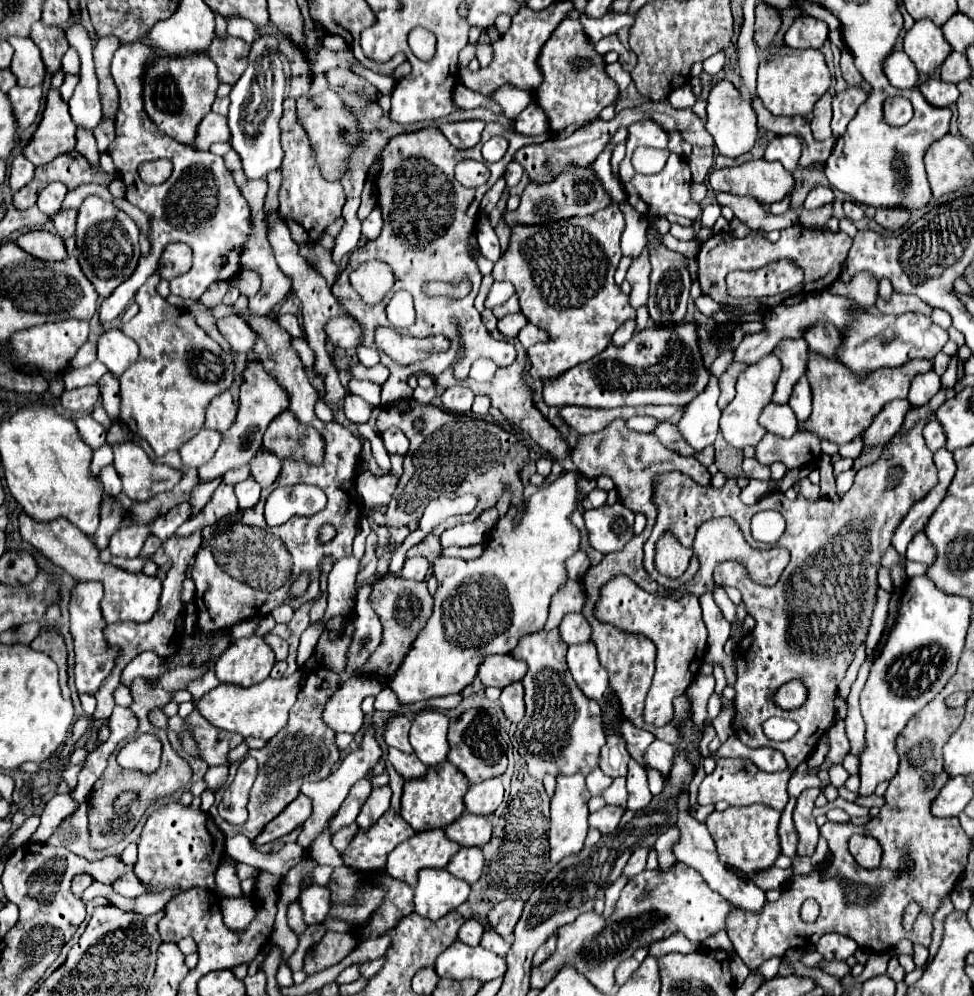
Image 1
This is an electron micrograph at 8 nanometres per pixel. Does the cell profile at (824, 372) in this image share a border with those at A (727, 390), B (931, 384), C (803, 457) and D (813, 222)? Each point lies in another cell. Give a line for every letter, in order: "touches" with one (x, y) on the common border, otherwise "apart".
A: apart
B: touches (912, 381)
C: touches (810, 433)
D: apart

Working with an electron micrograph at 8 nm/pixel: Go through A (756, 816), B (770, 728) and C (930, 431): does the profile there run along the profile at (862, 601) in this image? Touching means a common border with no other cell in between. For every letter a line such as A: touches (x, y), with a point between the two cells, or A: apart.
A: touches (757, 803)
B: touches (779, 717)
C: touches (924, 437)

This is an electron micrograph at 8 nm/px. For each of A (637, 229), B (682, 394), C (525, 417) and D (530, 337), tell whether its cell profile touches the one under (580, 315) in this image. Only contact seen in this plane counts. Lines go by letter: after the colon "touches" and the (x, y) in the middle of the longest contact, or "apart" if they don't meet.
A: touches (624, 228)
B: touches (577, 364)
C: touches (527, 366)
D: touches (538, 328)

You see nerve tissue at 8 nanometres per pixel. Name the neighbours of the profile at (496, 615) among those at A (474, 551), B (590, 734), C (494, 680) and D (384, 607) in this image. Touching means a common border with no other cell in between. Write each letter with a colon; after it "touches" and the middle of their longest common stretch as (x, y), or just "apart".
A: touches (467, 559)
B: touches (522, 636)
C: touches (489, 656)
D: touches (413, 640)

